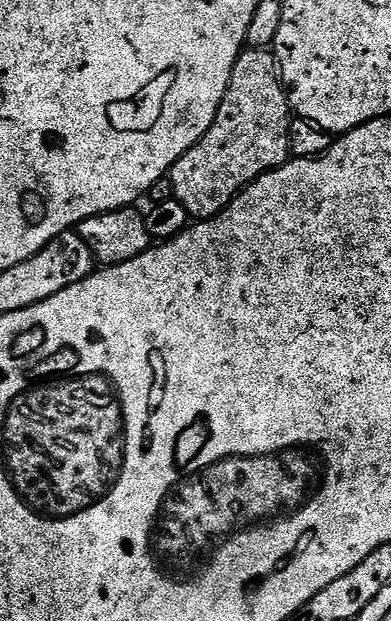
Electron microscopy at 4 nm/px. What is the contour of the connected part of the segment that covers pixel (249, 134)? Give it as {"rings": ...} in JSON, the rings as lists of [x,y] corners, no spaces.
{"rings":[[[244,48],[231,72],[225,99],[213,127],[170,171],[174,200],[185,207],[188,218],[216,217],[251,182],[271,169],[280,169],[291,157],[289,127],[291,103],[281,80],[279,63],[270,48]]]}

